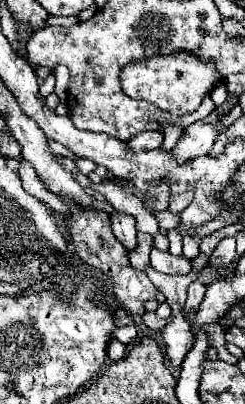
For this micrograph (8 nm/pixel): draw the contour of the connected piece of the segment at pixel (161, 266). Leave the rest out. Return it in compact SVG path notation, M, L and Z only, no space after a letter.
M155 246L151 248L151 266L157 272L165 274L189 274L191 272L191 260L185 256L171 256L169 252L161 252Z

